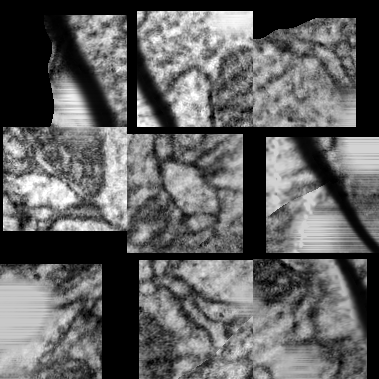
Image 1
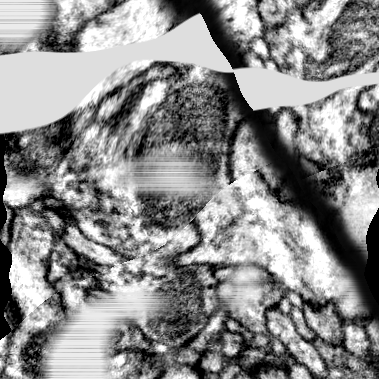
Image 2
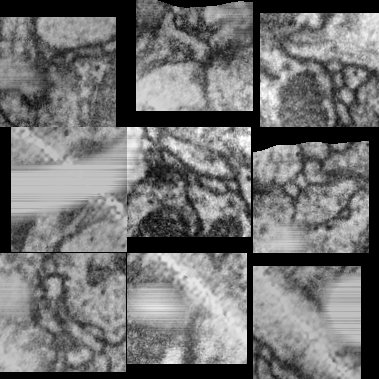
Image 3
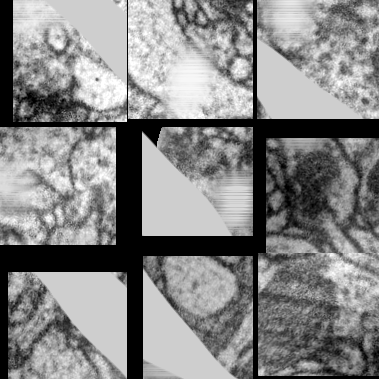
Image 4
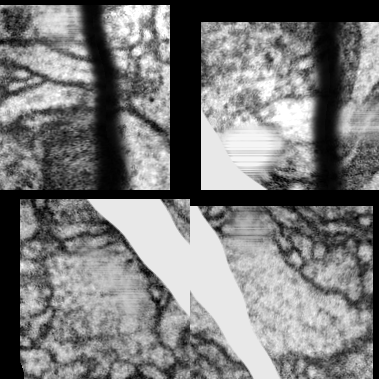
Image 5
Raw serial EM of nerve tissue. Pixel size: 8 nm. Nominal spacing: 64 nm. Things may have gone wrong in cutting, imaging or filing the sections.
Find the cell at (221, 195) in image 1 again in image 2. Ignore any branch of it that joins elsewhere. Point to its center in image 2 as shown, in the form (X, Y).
(325, 325)

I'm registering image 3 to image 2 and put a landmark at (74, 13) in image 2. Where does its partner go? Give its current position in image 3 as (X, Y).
(44, 233)

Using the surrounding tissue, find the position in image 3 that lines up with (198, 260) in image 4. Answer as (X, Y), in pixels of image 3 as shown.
(95, 39)

